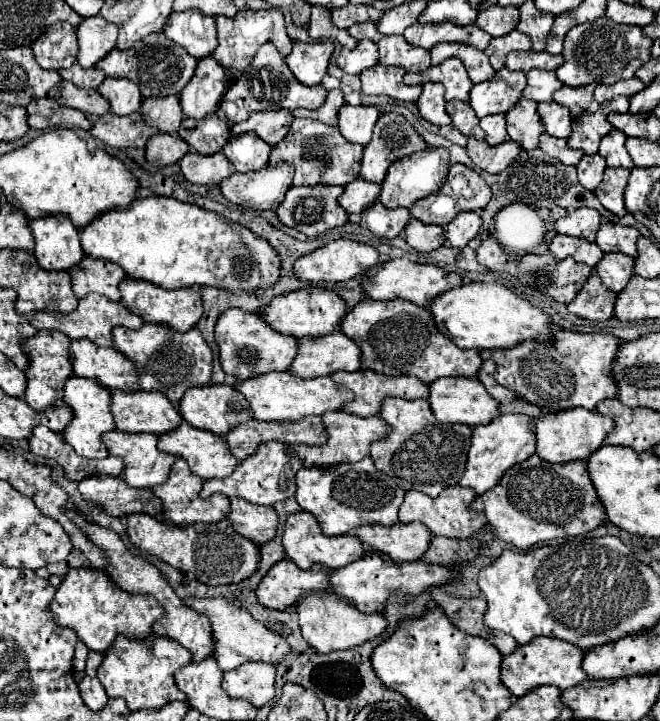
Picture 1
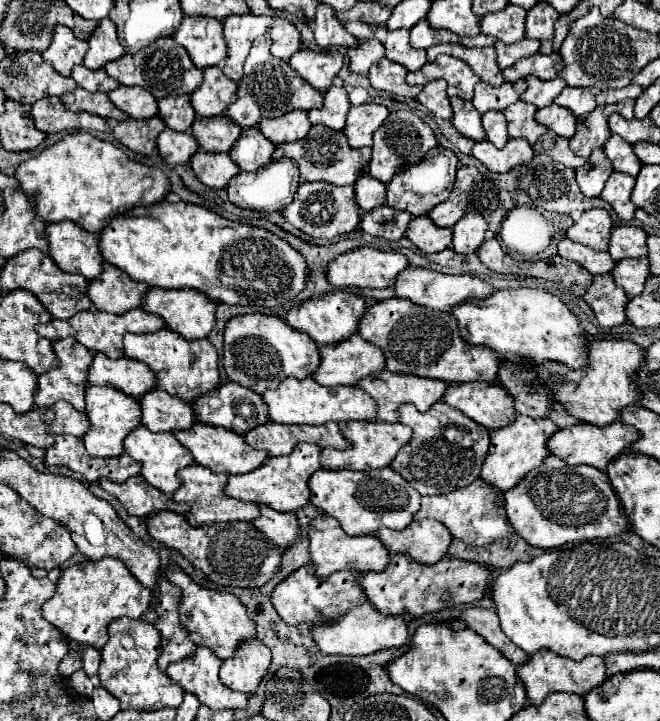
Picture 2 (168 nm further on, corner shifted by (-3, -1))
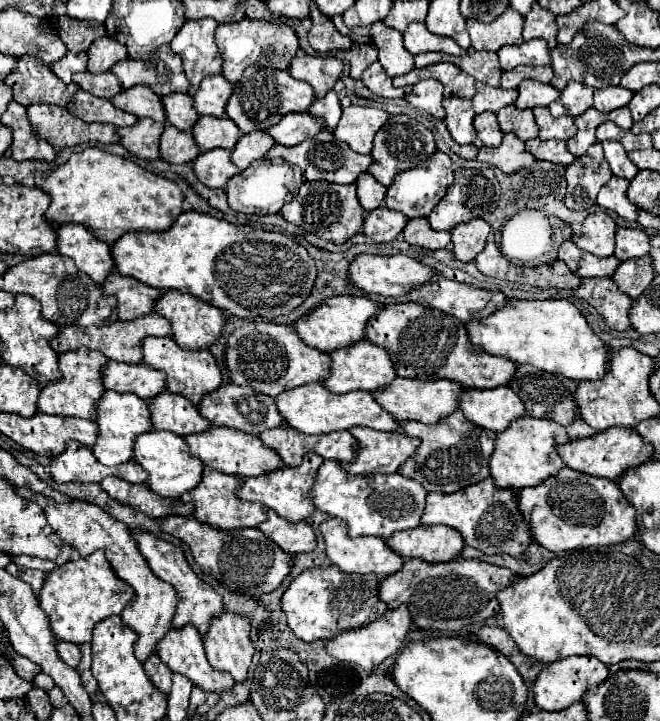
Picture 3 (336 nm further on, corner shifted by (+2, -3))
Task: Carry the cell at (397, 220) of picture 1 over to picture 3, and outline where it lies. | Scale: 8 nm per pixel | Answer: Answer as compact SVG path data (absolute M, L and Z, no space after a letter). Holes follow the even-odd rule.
M381 206L367 212L363 234L375 242L391 242L405 228L405 224L407 224L407 218L403 214Z

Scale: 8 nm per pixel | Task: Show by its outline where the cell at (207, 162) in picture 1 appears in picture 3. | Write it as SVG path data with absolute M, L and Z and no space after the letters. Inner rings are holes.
M215 148L197 156L193 172L201 184L209 188L225 188L229 178L233 178L239 170L231 162L231 150Z

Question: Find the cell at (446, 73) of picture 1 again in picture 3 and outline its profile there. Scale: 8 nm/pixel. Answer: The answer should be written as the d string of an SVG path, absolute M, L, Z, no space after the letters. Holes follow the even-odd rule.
M441 62L441 64L431 64L425 68L413 68L409 74L393 78L395 86L407 86L407 84L417 84L423 78L435 78L445 86L445 98L457 96L457 98L473 98L475 94L475 80L469 74L463 74L455 64Z

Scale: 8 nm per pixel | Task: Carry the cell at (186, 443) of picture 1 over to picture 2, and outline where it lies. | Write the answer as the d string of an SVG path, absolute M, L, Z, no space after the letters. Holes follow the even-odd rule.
M196 422L192 426L192 430L178 430L178 432L174 432L174 436L178 438L178 442L182 446L186 446L194 454L196 464L210 468L212 472L228 472L228 474L244 474L246 472L248 474L268 460L268 454L264 454L264 450L252 450L252 446L246 444L244 436L232 434L232 430L224 430L222 426L214 428L214 426Z

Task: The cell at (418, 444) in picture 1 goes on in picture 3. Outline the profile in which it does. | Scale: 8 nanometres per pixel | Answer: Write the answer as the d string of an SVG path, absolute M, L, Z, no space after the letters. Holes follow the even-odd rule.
M455 410L445 420L437 424L421 424L421 422L399 422L399 428L407 436L415 436L421 440L419 448L413 456L401 464L399 474L411 480L417 480L427 492L451 494L471 484L477 484L489 476L489 460L493 454L495 434L485 428L475 428L475 424L467 422L461 410Z

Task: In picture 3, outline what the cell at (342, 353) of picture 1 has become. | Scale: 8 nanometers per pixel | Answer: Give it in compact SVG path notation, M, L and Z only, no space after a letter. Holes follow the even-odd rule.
M359 340L357 344L351 344L347 348L333 350L329 356L331 356L331 374L329 378L323 380L323 386L333 394L343 394L351 390L379 390L391 384L391 380L395 378L395 368L389 354L383 348L371 344L369 340Z

